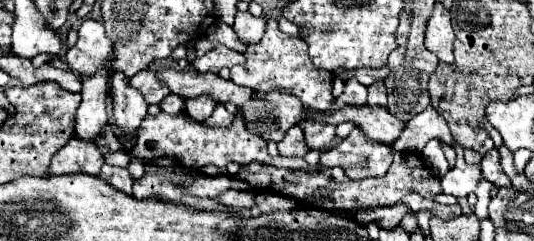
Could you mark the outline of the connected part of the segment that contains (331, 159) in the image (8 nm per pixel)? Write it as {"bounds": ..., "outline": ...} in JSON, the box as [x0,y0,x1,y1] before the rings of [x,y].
{"bounds":[321,127,391,179],"outline":[[[357,127],[339,145],[321,153],[321,167],[341,167],[351,179],[383,177],[391,161],[389,145],[365,139]]]}

